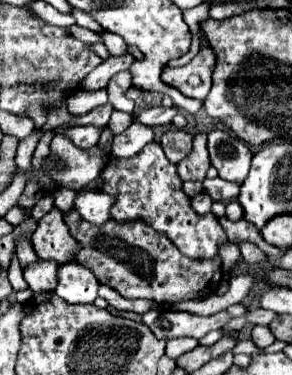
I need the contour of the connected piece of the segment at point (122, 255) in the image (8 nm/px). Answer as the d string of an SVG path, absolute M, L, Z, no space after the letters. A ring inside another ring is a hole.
M75 209L63 213L63 219L71 235L81 243L81 251L75 261L89 267L99 283L111 285L125 299L151 299L159 305L173 305L187 299L203 299L217 291L223 279L221 259L189 259L177 251L177 247L159 231L153 231L143 221L91 225Z

